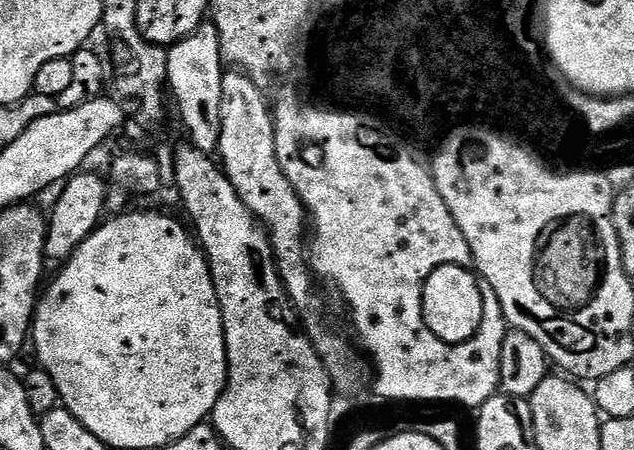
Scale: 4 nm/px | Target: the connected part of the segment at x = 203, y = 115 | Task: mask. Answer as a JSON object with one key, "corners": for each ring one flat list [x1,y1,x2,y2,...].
{"corners":[[204,21,188,37,173,44,166,52,166,82,169,94,178,102,178,115,190,134,189,142,207,153,218,150,220,141,220,89,224,64,220,37,213,21]]}

